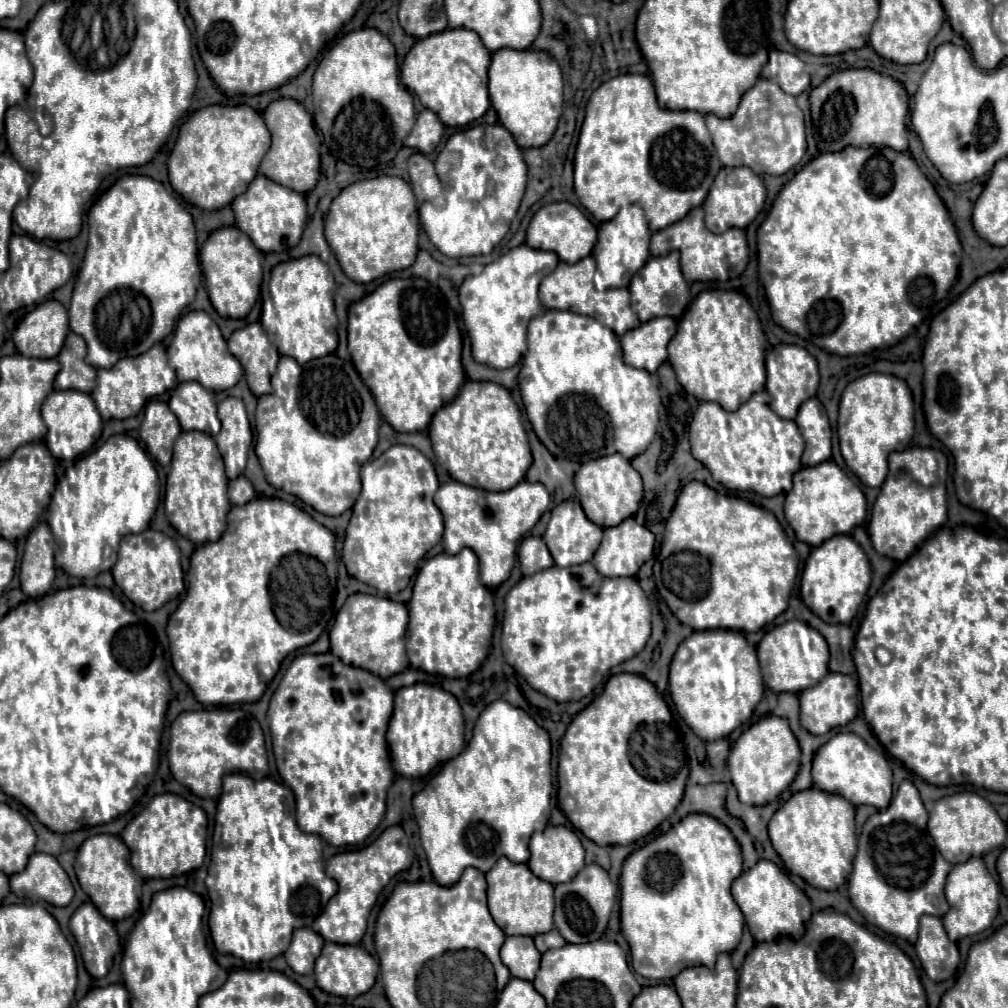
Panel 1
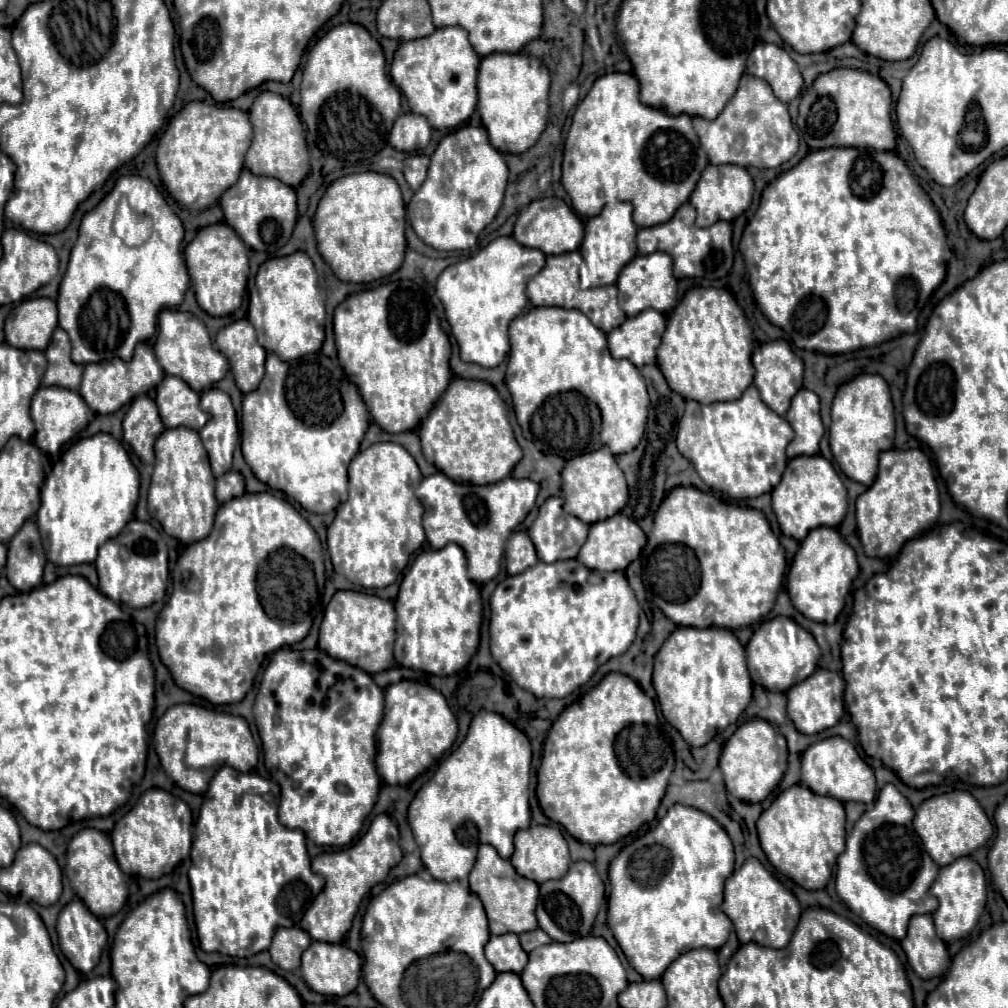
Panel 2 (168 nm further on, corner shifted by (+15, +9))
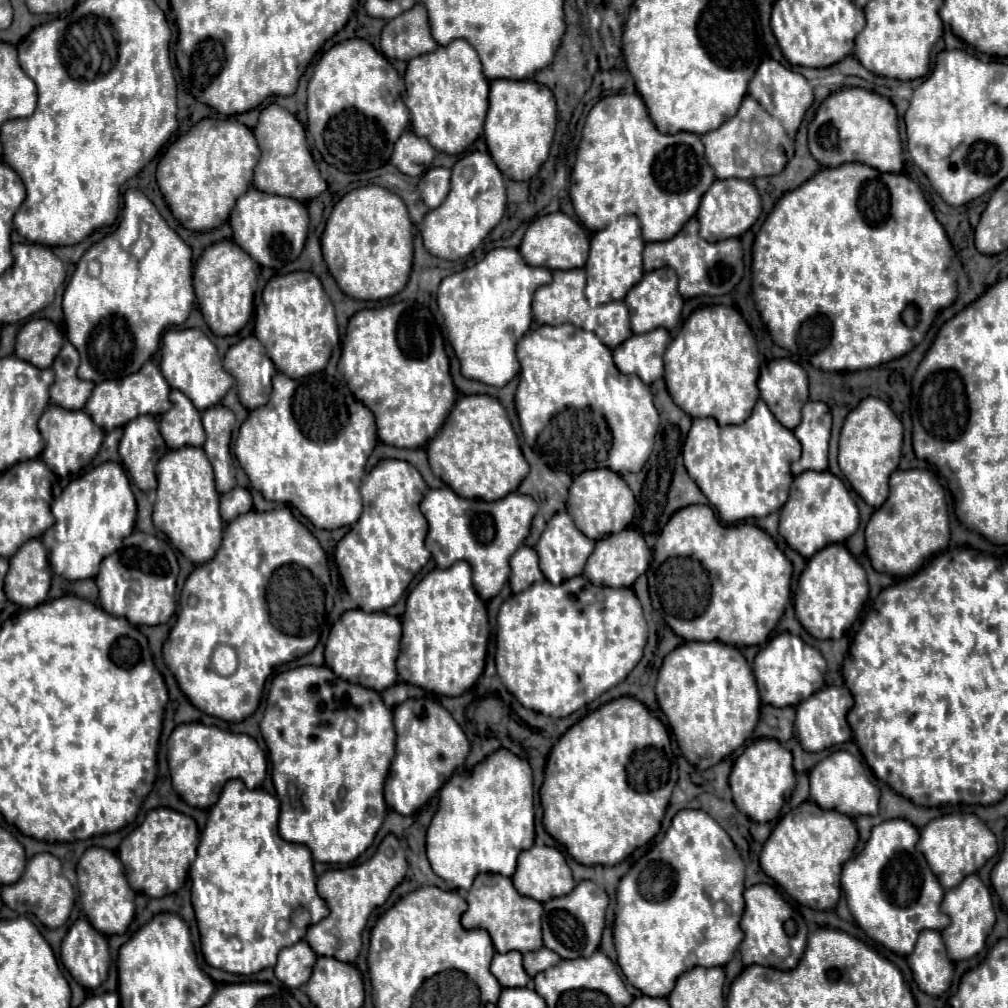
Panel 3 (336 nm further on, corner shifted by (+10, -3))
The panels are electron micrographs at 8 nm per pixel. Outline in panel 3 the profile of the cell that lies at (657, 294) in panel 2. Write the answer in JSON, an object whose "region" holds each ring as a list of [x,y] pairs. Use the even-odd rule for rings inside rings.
{"region":[[[658,268],[658,270],[646,272],[644,278],[626,294],[624,302],[630,312],[630,326],[632,326],[634,334],[650,332],[660,326],[666,330],[674,330],[680,322],[682,304],[684,304],[680,292],[678,292],[678,276],[672,268]]]}

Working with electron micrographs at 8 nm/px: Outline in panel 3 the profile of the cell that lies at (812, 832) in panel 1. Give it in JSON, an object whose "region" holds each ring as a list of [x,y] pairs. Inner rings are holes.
{"region":[[[806,800],[776,824],[770,838],[764,842],[760,866],[800,904],[826,910],[834,908],[840,898],[840,870],[852,856],[856,842],[858,830],[852,818],[840,812],[826,812],[812,800]]]}

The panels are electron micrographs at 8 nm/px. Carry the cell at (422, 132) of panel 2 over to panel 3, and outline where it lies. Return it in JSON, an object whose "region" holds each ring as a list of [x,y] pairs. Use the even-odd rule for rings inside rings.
{"region":[[[404,132],[398,138],[398,144],[394,148],[390,162],[408,176],[420,176],[430,168],[434,156],[436,156],[436,150],[428,140],[414,136],[414,132]]]}

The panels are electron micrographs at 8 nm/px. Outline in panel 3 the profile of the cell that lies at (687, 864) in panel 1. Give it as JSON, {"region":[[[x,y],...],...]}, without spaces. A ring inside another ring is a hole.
{"region":[[[680,810],[674,818],[672,818],[672,824],[668,828],[668,832],[664,834],[662,842],[656,844],[646,856],[642,856],[630,870],[628,874],[620,880],[618,884],[618,890],[616,890],[616,896],[618,896],[618,908],[616,908],[616,920],[614,920],[614,946],[616,946],[616,952],[618,952],[618,964],[626,976],[626,980],[642,990],[646,996],[668,996],[674,988],[674,982],[676,978],[694,968],[694,966],[704,966],[704,968],[712,968],[712,966],[726,966],[730,962],[730,958],[734,956],[740,940],[744,938],[742,936],[742,928],[740,928],[740,918],[742,918],[742,912],[744,912],[744,898],[742,898],[742,892],[744,892],[744,862],[734,846],[734,842],[730,840],[730,836],[716,824],[716,820],[712,820],[706,812],[702,810]]]}

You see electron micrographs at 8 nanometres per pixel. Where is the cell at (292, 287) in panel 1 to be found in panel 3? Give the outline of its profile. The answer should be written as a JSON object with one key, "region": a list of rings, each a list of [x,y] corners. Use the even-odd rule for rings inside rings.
{"region":[[[290,272],[268,280],[262,292],[262,302],[255,310],[254,335],[266,346],[267,355],[274,360],[274,366],[290,378],[302,378],[324,370],[332,354],[332,342],[340,338],[332,300],[328,298],[320,280],[312,272]]]}

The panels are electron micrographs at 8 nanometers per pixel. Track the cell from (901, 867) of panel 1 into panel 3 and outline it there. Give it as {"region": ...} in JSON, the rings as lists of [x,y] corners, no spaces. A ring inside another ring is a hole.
{"region":[[[892,818],[872,828],[862,852],[842,868],[842,890],[858,926],[884,948],[908,956],[922,930],[942,930],[950,918],[940,912],[944,888],[916,850],[918,828],[906,818]]]}

